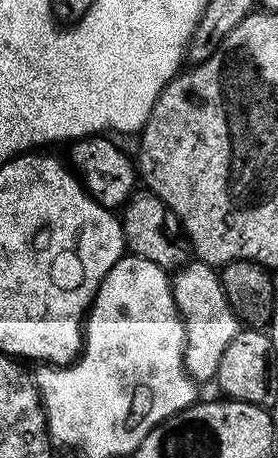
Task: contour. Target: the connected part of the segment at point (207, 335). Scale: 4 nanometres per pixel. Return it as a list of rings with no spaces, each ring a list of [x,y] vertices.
[[[189,260],[171,275],[170,281],[176,307],[184,321],[184,368],[192,377],[193,382],[197,384],[211,383],[215,379],[216,369],[222,360],[222,352],[226,352],[226,344],[230,344],[230,340],[234,340],[234,336],[242,329],[242,323],[226,300],[226,292],[220,283],[217,267],[209,266],[207,262]]]

